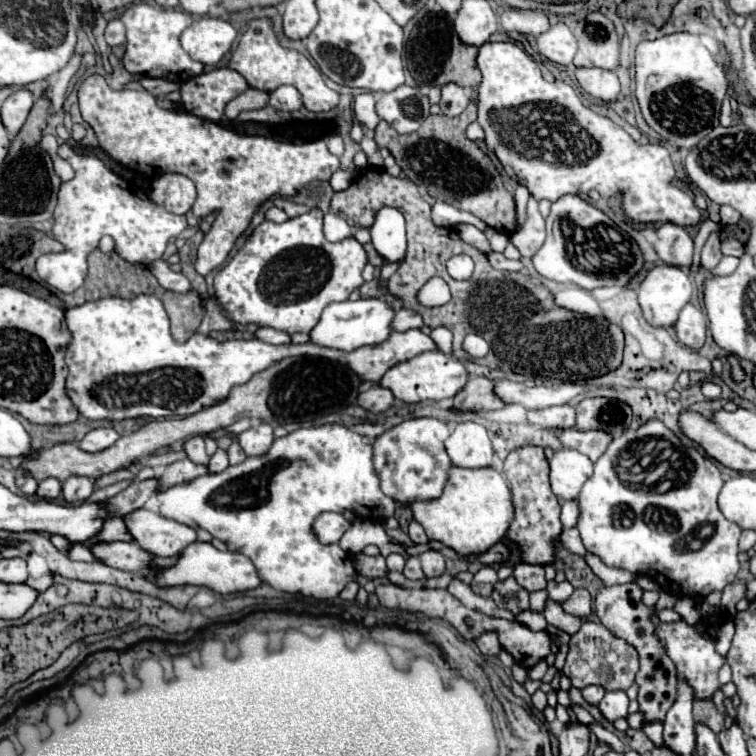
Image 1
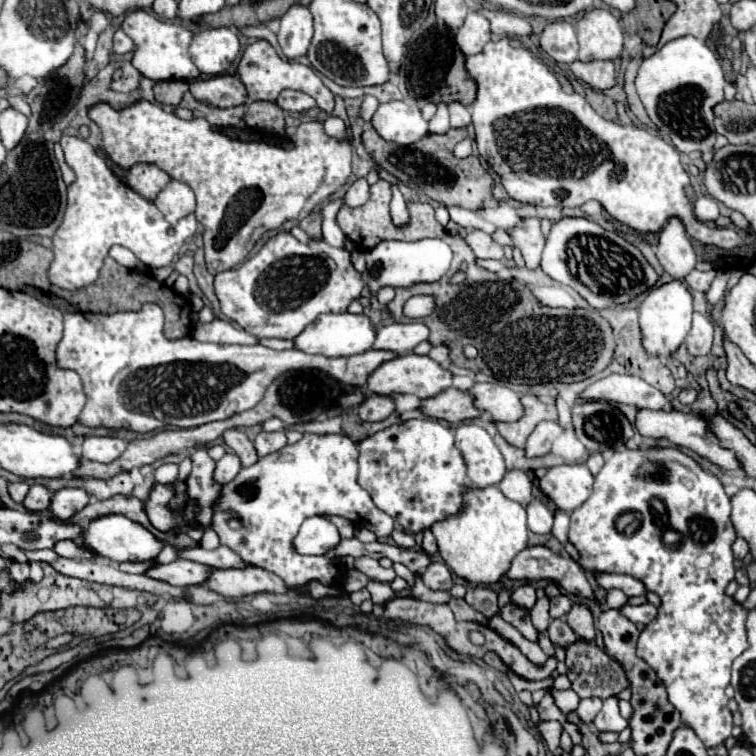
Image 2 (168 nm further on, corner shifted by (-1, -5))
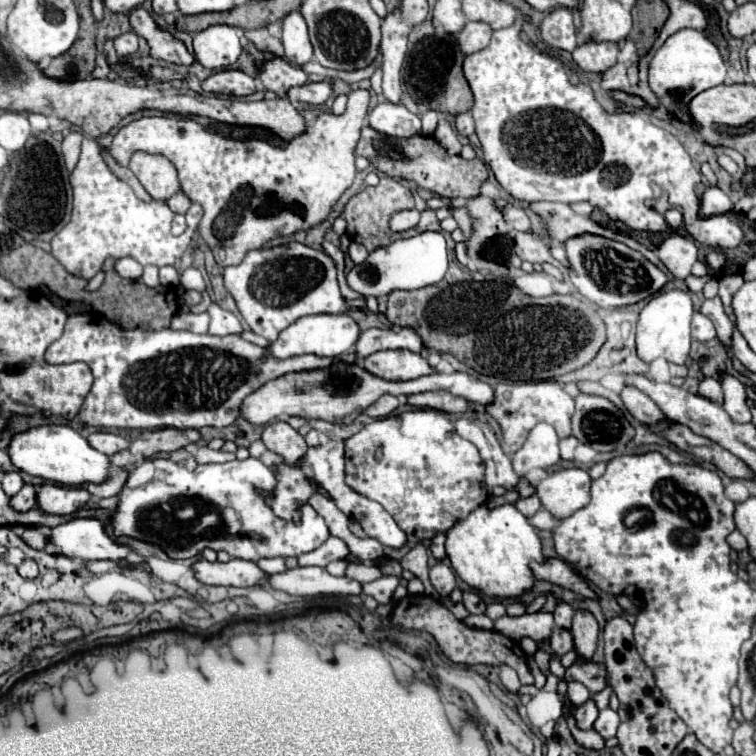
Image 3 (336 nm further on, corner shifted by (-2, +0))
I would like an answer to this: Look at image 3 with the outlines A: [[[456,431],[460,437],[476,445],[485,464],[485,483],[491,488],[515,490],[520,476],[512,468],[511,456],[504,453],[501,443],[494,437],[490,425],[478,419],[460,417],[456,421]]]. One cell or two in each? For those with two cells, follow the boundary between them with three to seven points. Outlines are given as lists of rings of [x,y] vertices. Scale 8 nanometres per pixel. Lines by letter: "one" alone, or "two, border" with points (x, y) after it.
A: one

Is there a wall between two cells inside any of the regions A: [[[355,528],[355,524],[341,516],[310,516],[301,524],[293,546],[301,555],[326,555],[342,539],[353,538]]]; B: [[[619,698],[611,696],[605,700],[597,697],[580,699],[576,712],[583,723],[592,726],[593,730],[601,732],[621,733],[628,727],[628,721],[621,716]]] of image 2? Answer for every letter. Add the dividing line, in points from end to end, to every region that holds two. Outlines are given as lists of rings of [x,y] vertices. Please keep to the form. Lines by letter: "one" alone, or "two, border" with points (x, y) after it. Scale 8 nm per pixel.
A: two, border (325, 517), (336, 525), (342, 538)
B: two, border (603, 700), (600, 710), (591, 722), (592, 725)

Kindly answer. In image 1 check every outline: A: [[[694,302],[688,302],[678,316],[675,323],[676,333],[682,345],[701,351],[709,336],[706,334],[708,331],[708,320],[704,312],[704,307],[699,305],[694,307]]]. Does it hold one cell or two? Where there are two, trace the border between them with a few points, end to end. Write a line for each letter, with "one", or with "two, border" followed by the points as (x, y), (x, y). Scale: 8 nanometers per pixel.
A: one

